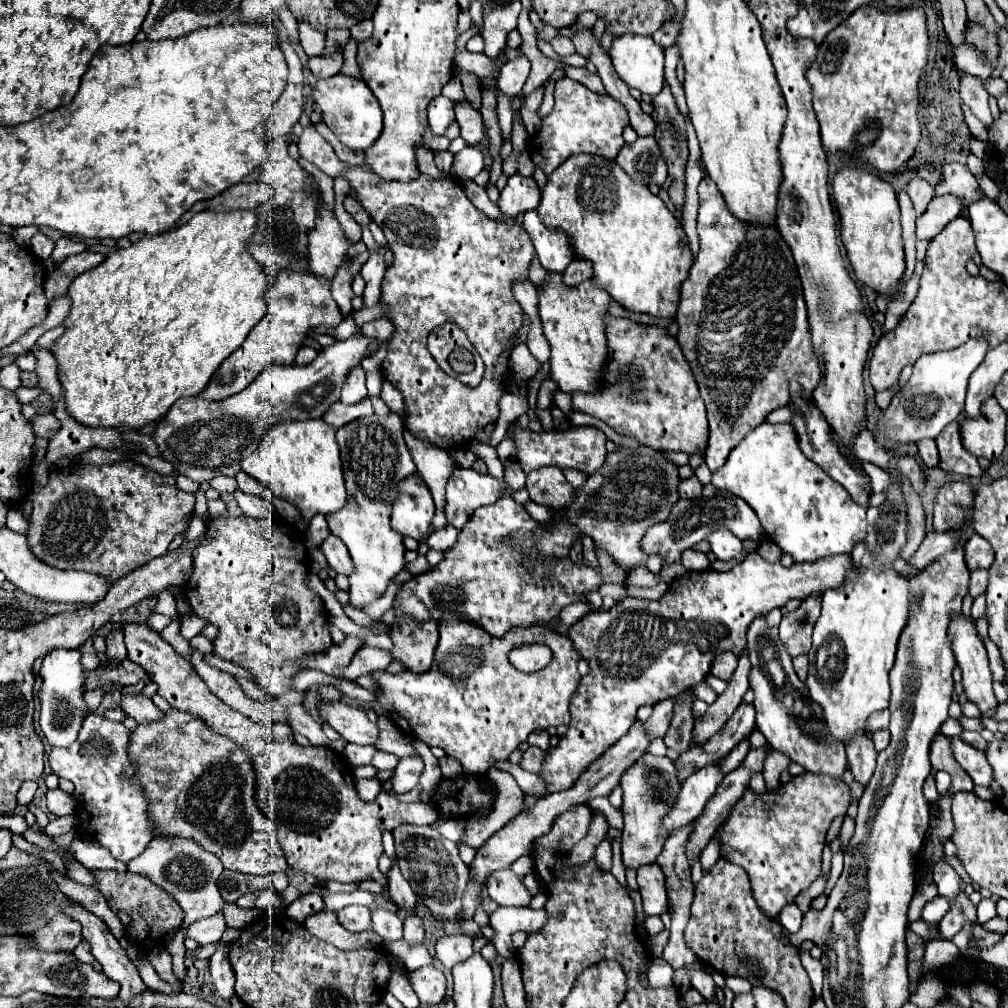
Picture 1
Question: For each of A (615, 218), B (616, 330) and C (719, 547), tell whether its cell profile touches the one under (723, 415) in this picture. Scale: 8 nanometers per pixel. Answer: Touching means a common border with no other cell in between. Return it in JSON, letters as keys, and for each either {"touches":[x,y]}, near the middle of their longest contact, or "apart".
{"A":{"touches":[681,285]},"B":{"touches":[698,391]},"C":"apart"}

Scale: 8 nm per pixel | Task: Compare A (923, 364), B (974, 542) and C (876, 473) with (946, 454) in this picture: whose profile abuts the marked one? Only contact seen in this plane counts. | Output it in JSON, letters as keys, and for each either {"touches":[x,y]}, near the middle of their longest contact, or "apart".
{"A":{"touches":[944,427]},"B":"apart","C":"apart"}

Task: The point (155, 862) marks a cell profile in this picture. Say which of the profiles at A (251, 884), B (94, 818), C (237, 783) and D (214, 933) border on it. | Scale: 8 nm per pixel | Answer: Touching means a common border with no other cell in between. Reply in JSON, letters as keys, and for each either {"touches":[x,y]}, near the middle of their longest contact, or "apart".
{"A":{"touches":[219,889]},"B":{"touches":[142,852]},"C":{"touches":[204,848]},"D":{"touches":[199,919]}}

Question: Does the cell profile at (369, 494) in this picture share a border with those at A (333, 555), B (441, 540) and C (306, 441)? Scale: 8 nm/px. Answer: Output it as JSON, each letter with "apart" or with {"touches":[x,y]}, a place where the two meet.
{"A":{"touches":[347,550]},"B":"apart","C":{"touches":[342,473]}}

